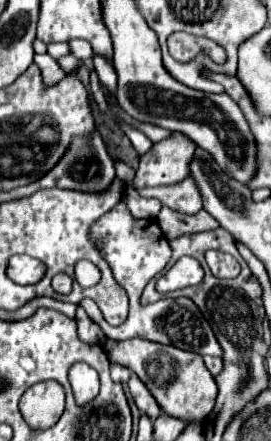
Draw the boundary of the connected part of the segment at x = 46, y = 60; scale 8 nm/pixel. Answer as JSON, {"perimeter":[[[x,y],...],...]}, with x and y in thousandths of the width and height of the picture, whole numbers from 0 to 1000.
{"perimeter":[[[170,120],[170,125],[133,125],[125,129],[125,143],[148,152],[155,161],[155,184],[170,197],[192,197],[207,193],[221,179],[236,179],[251,166]]]}

